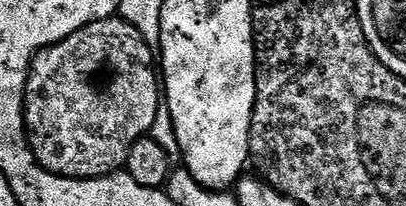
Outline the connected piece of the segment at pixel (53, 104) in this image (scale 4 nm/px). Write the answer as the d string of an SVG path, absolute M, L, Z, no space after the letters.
M111 17L92 21L84 25L76 33L72 33L64 41L53 43L51 47L44 47L30 62L30 75L27 77L25 92L25 122L26 139L30 143L31 153L35 161L52 174L62 175L70 179L104 178L114 172L121 172L126 165L126 158L136 140L149 136L152 125L156 121L156 113L160 110L160 75L156 70L156 51L140 37L140 33L126 19Z

